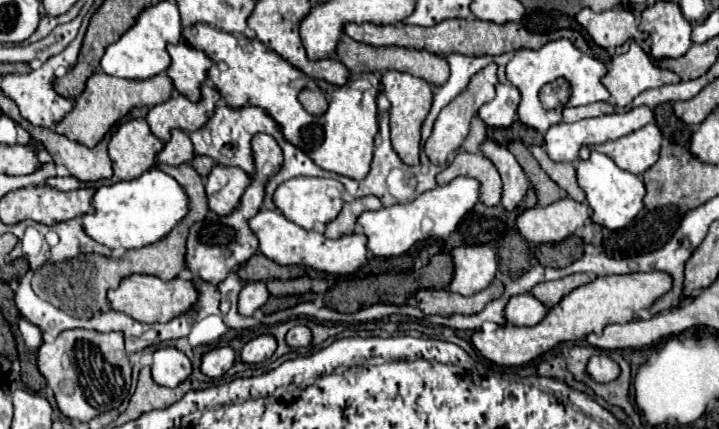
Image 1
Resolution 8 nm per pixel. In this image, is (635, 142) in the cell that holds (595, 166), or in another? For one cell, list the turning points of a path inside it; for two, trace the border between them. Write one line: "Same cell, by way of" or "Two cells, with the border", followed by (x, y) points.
Two cells, with the border (579, 158), (588, 160), (592, 151), (599, 151), (610, 157), (618, 167), (631, 171), (634, 175), (641, 176)

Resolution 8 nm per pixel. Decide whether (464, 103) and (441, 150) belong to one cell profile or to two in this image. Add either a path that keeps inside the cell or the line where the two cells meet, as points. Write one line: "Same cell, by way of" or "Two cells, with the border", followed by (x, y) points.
Same cell, by way of (448, 140)

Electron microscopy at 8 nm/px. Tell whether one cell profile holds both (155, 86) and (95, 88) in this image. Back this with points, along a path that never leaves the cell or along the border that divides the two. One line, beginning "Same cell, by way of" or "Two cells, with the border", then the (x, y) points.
Same cell, by way of (125, 88)

